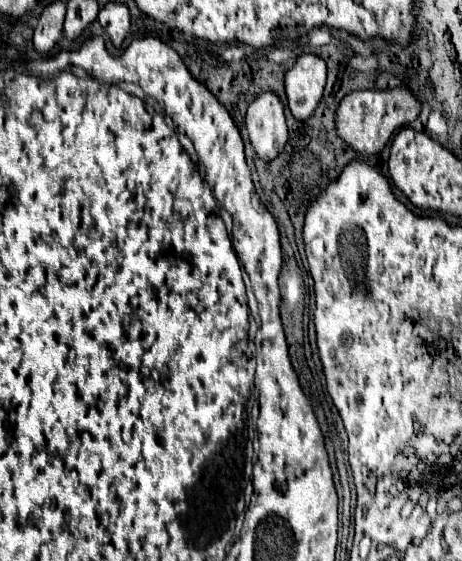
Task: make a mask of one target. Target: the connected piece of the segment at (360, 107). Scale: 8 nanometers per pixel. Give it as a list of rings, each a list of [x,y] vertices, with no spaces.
[[[407,84],[385,91],[354,91],[342,98],[334,116],[334,126],[338,136],[350,150],[356,150],[358,154],[368,158],[378,158],[384,146],[394,136],[394,132],[400,130],[404,124],[416,120],[418,112],[420,112],[420,104],[412,96],[412,91]]]

